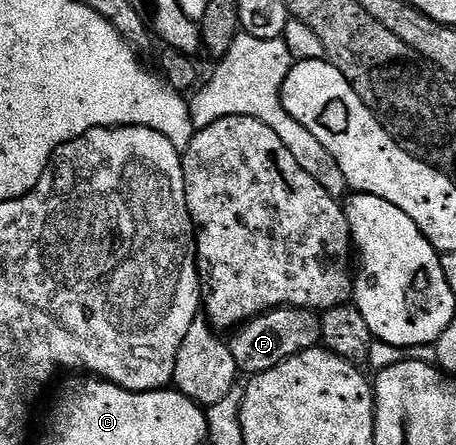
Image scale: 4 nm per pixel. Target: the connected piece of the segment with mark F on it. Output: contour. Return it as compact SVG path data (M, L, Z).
M271 309L237 326L232 330L227 344L242 374L256 375L271 371L271 367L279 367L279 363L321 345L321 318L312 309Z

